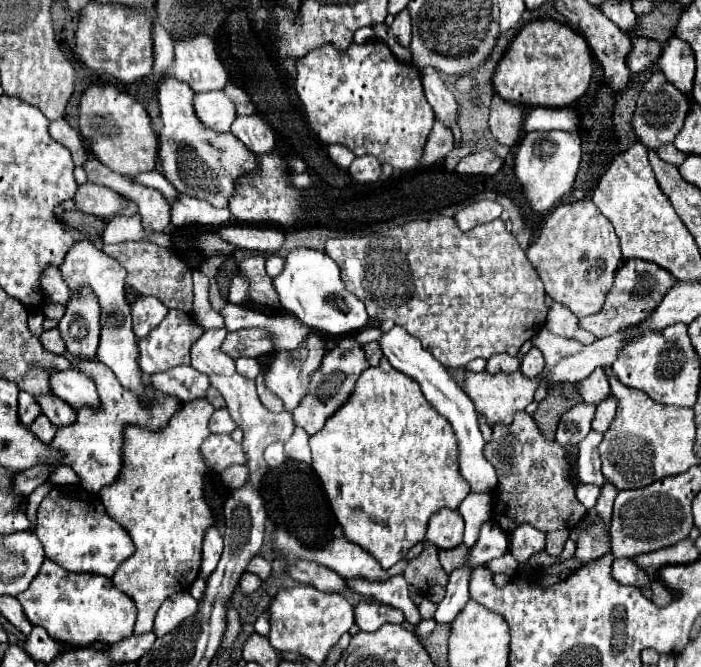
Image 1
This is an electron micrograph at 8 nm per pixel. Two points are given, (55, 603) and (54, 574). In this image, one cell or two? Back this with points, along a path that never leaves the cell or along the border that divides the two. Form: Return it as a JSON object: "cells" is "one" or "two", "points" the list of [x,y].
{"cells":"one","points":[[52,605]]}

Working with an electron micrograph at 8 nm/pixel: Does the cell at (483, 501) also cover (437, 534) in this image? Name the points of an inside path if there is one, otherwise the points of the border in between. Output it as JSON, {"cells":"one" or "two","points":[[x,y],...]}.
{"cells":"two","points":[[458,510],[462,514],[465,523],[463,544]]}

